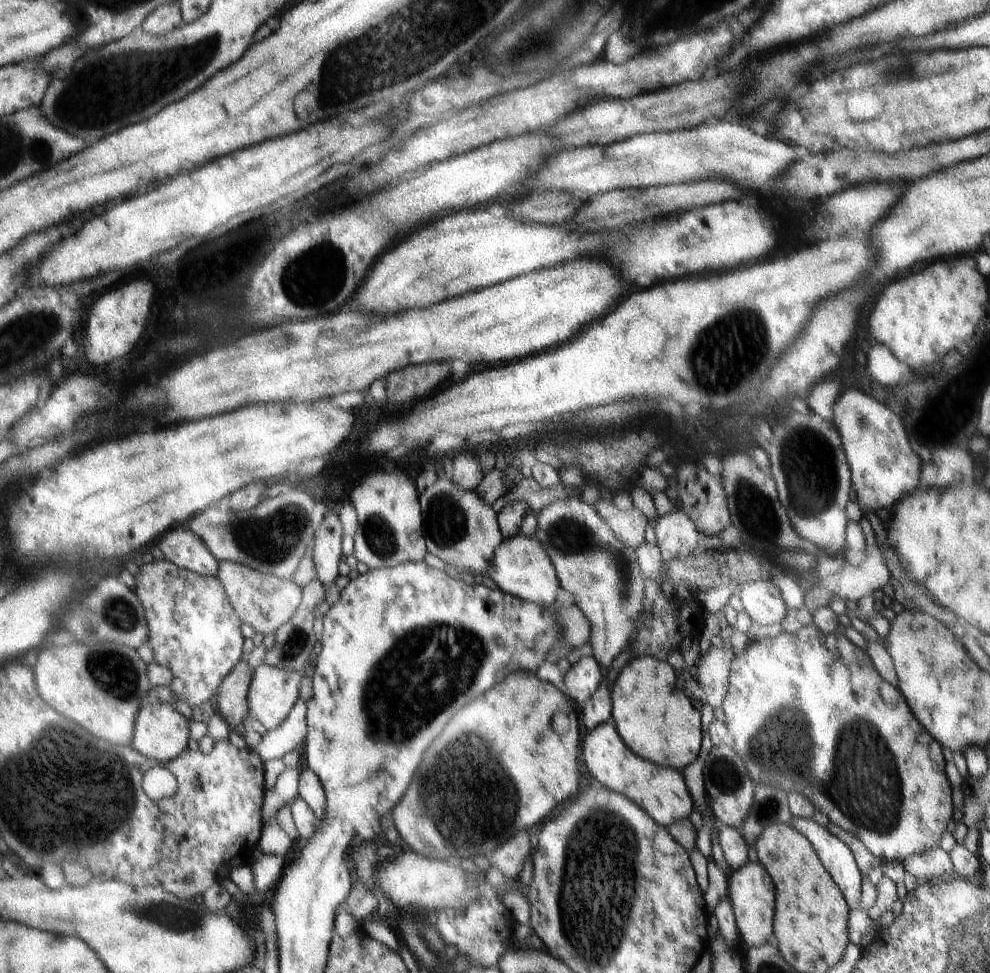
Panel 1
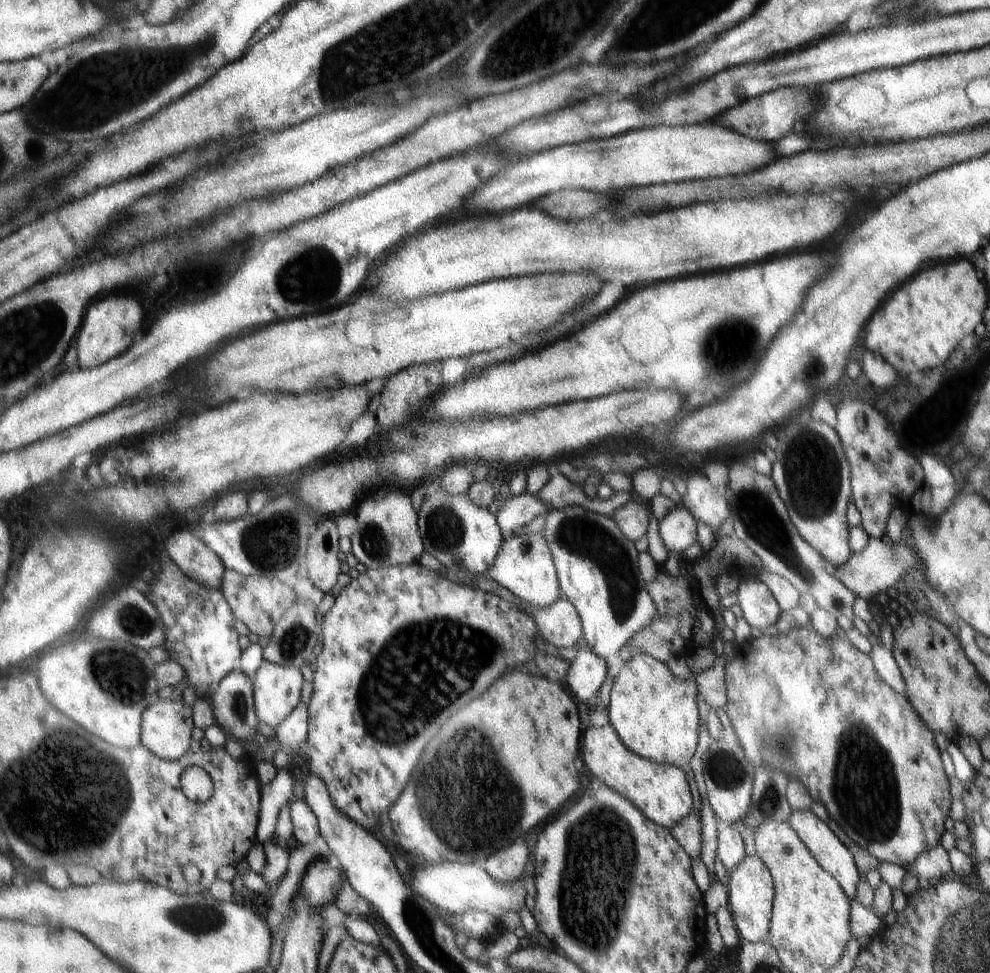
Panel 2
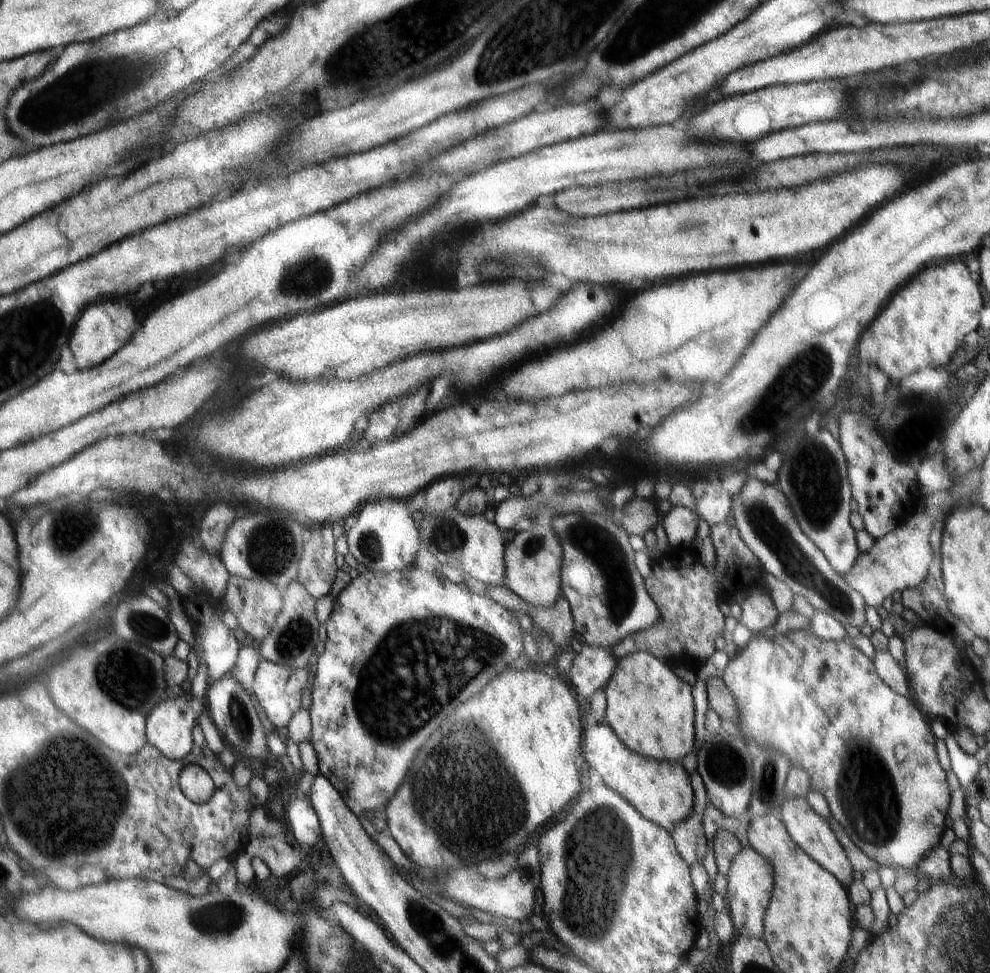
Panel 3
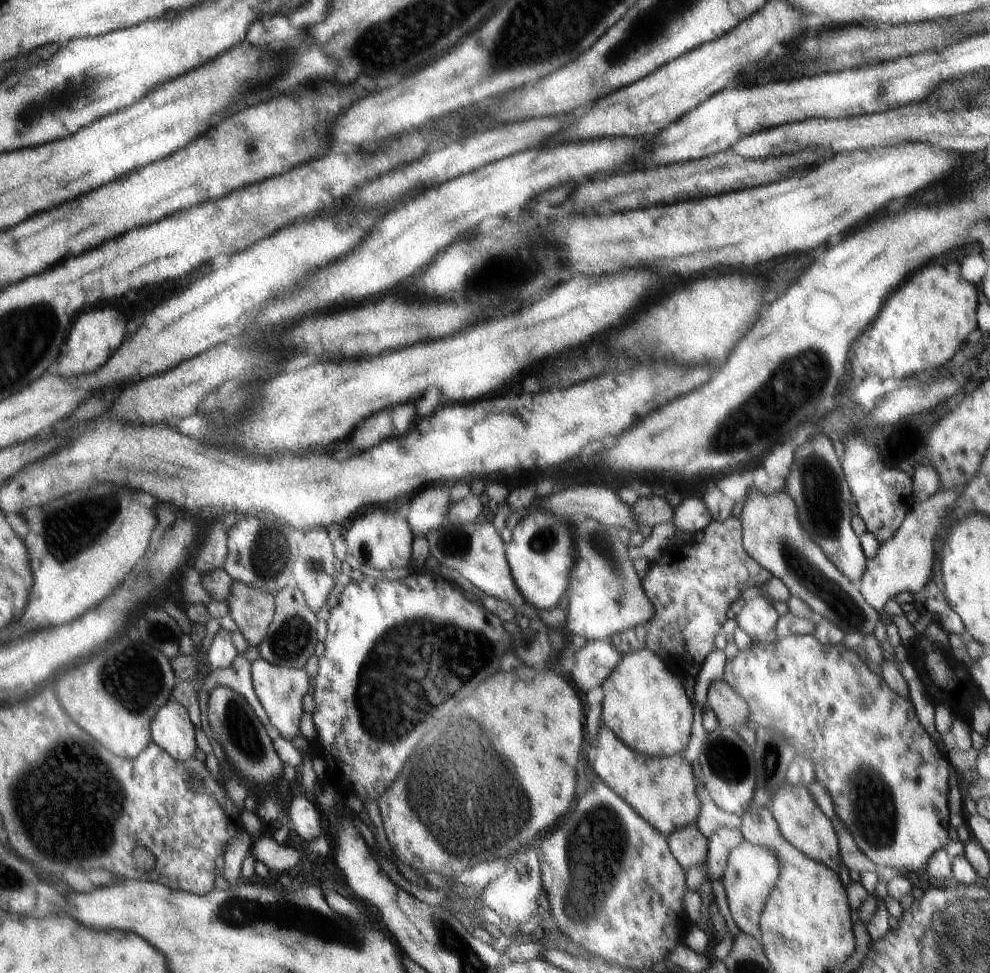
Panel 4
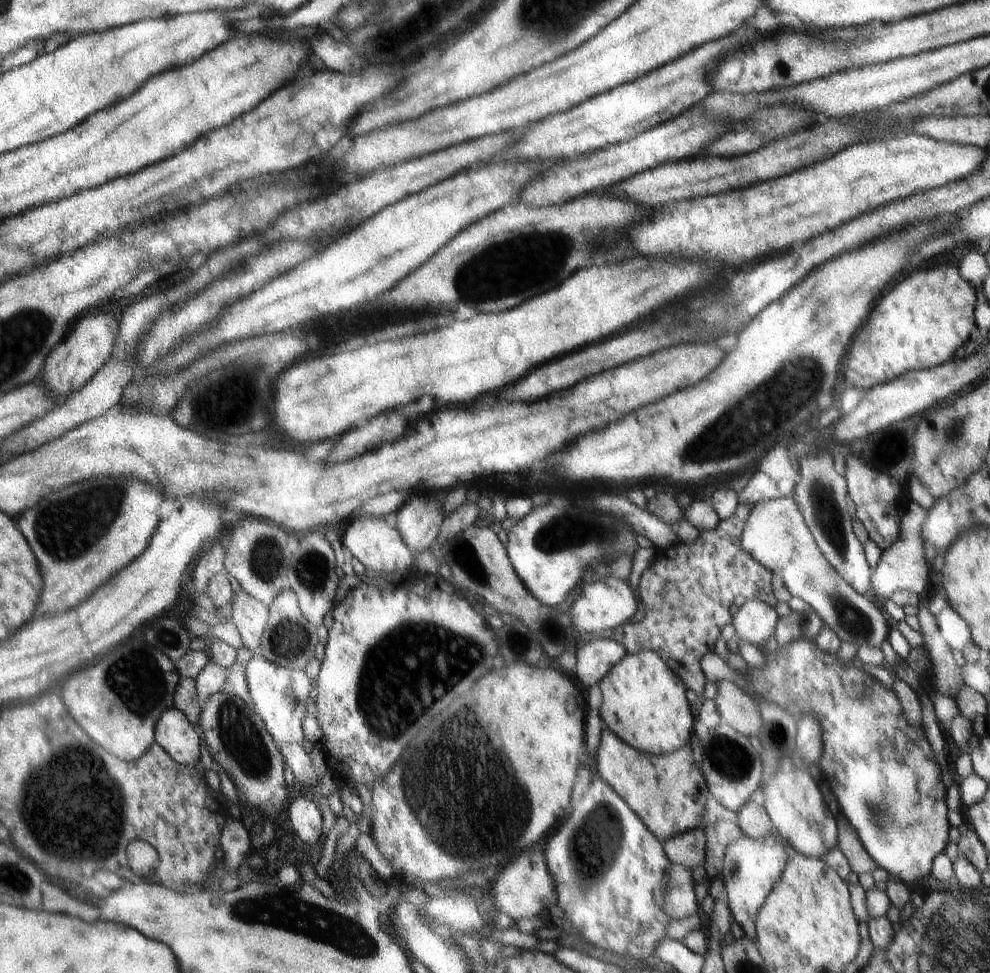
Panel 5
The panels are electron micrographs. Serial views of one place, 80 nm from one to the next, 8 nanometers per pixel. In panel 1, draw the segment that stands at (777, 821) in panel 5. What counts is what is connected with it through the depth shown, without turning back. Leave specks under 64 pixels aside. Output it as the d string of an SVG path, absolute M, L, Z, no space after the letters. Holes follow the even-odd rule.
M793 816L790 826L800 832L816 850L818 860L822 860L822 866L830 872L849 909L859 906L862 877L848 846L812 818Z

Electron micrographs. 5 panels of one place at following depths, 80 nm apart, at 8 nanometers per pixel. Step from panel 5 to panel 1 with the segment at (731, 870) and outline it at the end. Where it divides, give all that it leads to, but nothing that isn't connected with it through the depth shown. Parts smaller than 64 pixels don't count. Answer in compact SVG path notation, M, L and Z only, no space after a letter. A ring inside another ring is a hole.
M759 861L748 862L740 869L734 870L728 879L728 893L732 909L735 912L737 931L748 946L762 946L772 936L772 918L774 918L774 884L766 872L766 868Z

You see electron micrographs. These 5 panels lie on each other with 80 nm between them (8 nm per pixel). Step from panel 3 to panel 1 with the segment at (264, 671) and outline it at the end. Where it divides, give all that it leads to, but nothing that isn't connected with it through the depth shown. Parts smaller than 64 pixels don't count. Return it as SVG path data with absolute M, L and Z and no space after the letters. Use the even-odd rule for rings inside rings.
M260 664L254 670L249 694L250 717L267 730L278 728L298 700L300 678L298 671Z

